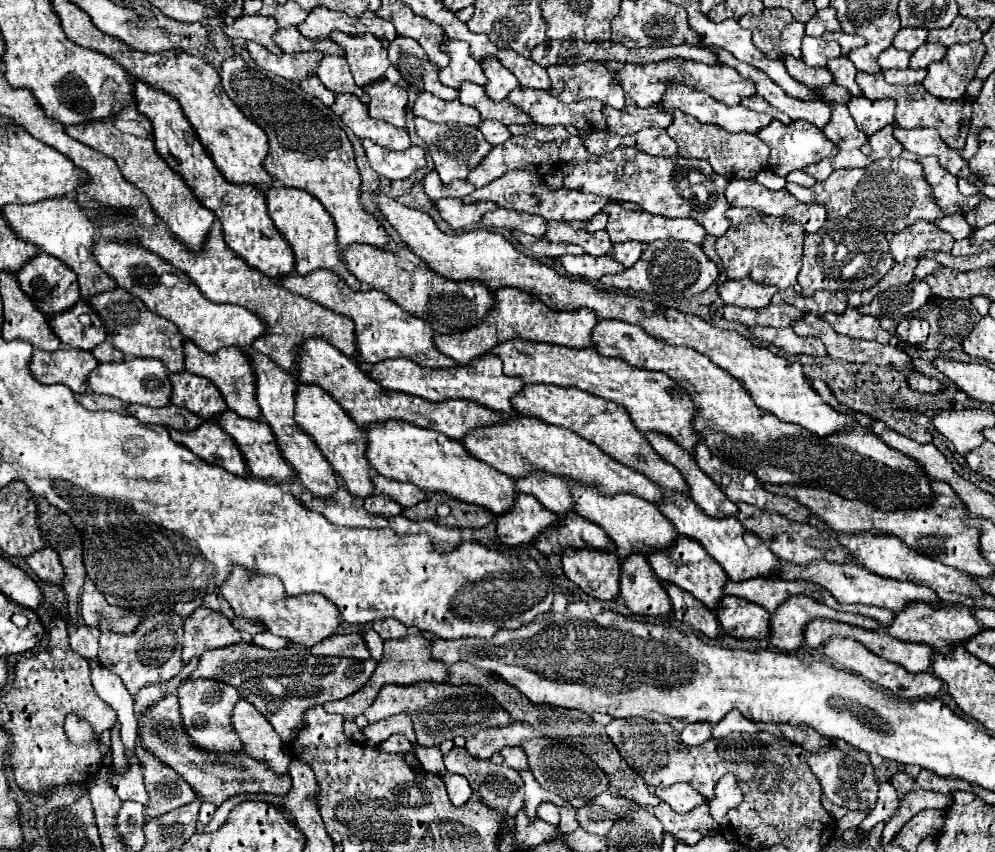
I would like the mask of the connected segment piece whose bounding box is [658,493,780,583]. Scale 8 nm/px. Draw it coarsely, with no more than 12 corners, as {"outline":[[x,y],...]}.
{"outline":[[684,493],[658,509],[698,541],[730,581],[776,577],[780,559],[750,549],[736,517],[712,519]]}

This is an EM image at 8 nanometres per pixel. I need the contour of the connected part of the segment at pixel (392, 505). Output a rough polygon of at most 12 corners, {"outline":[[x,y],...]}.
{"outline":[[370,495],[364,499],[364,509],[382,515],[396,517],[402,507],[390,497]]}

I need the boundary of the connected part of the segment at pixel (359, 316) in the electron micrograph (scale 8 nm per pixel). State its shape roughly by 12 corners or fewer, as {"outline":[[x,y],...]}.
{"outline":[[336,273],[280,283],[356,325],[360,359],[406,357],[456,367],[436,331],[376,289],[352,291]]}

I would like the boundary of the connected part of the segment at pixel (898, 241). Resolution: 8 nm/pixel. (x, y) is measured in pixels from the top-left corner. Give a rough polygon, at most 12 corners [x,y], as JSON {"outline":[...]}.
{"outline":[[928,221],[900,229],[890,239],[894,261],[926,251],[950,253],[954,237]]}

